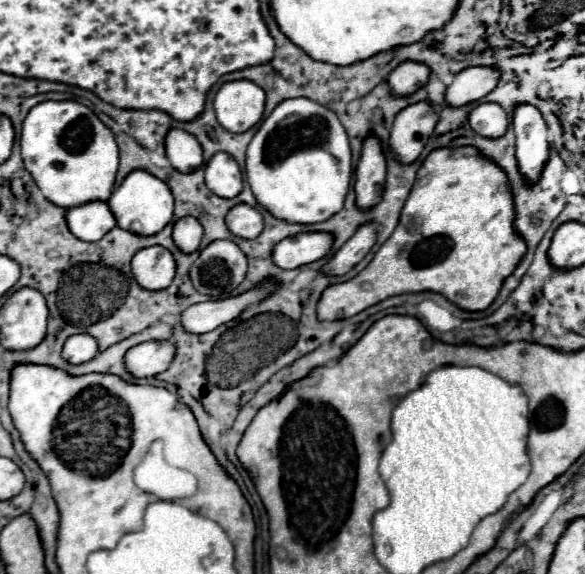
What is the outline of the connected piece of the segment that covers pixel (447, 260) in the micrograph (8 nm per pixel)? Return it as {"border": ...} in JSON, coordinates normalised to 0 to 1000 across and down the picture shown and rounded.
{"border":[[[810,254],[738,261],[711,303],[708,328],[691,355],[684,387],[670,411],[650,429],[639,453],[612,481],[588,495],[557,502],[540,537],[544,557],[598,554],[667,516],[728,505],[756,512],[790,540],[831,540],[851,516],[865,481],[879,474],[879,460],[885,460],[899,439],[899,425],[879,411],[872,383],[879,383],[879,362],[872,362],[872,321],[865,303],[848,286],[838,286],[838,279],[817,272]]]}

